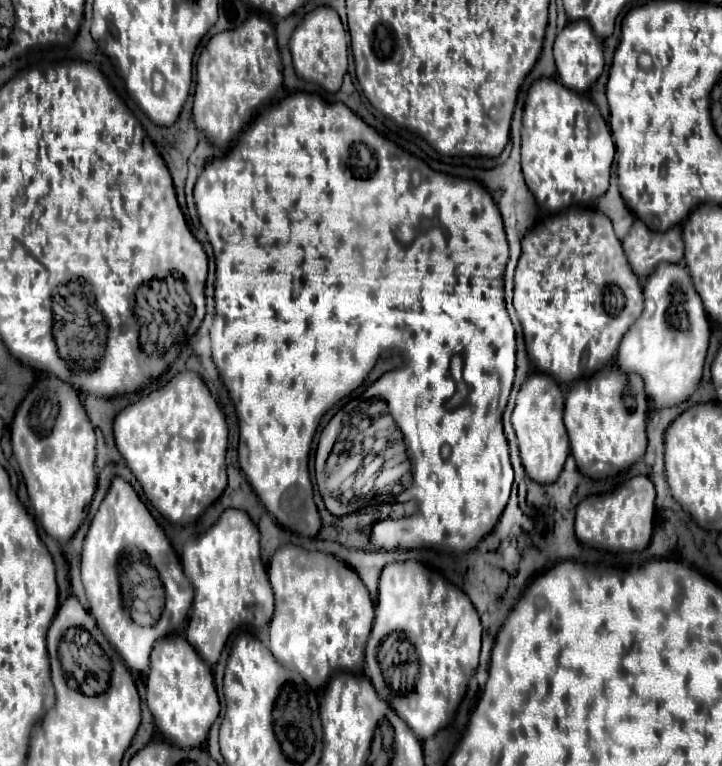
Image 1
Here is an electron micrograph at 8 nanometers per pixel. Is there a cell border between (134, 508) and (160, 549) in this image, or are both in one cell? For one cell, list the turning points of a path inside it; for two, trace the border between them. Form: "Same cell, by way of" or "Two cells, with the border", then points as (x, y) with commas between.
Same cell, by way of (141, 532)

